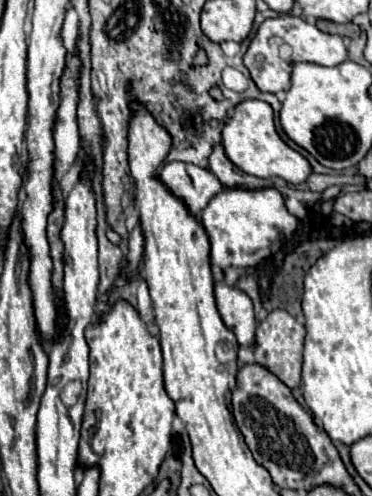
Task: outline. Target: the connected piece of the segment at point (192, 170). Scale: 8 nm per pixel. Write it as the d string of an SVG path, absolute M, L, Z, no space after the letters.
M182 161L164 163L158 171L158 179L162 179L168 191L186 203L186 209L194 217L206 207L206 203L210 203L214 195L218 195L218 191L224 189L208 169Z

